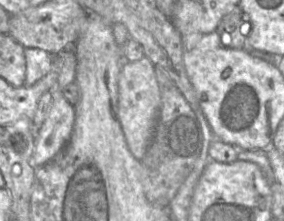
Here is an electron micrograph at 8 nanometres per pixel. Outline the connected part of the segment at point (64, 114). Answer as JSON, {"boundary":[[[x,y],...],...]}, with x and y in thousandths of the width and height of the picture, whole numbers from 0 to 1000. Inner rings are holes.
{"boundary":[[[190,416],[183,421],[183,439],[187,471],[123,629],[116,742],[127,756],[162,742],[201,706],[236,652],[257,597],[264,552],[264,480],[232,452],[218,416]]]}

